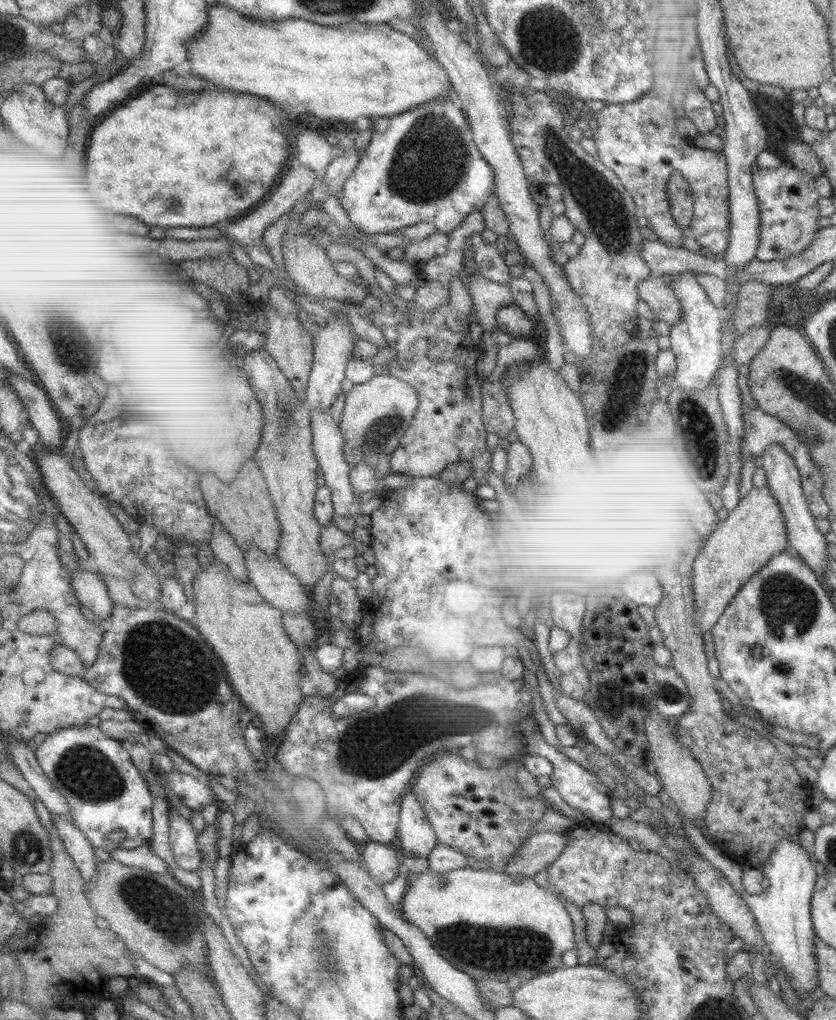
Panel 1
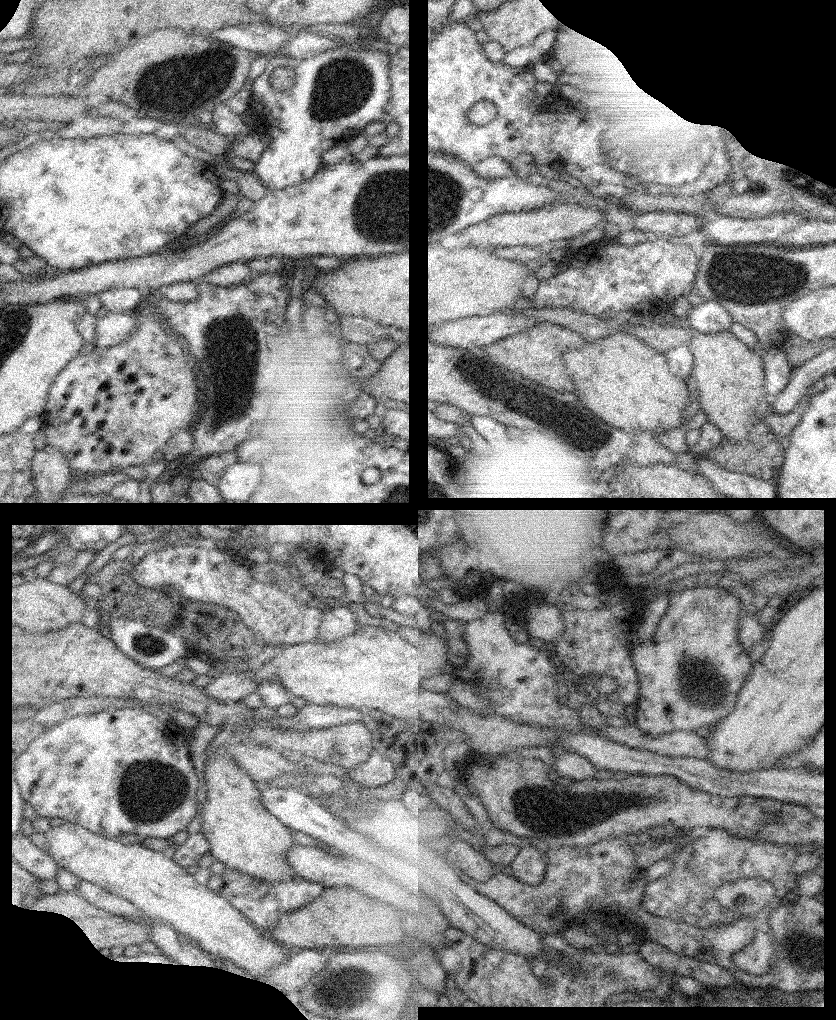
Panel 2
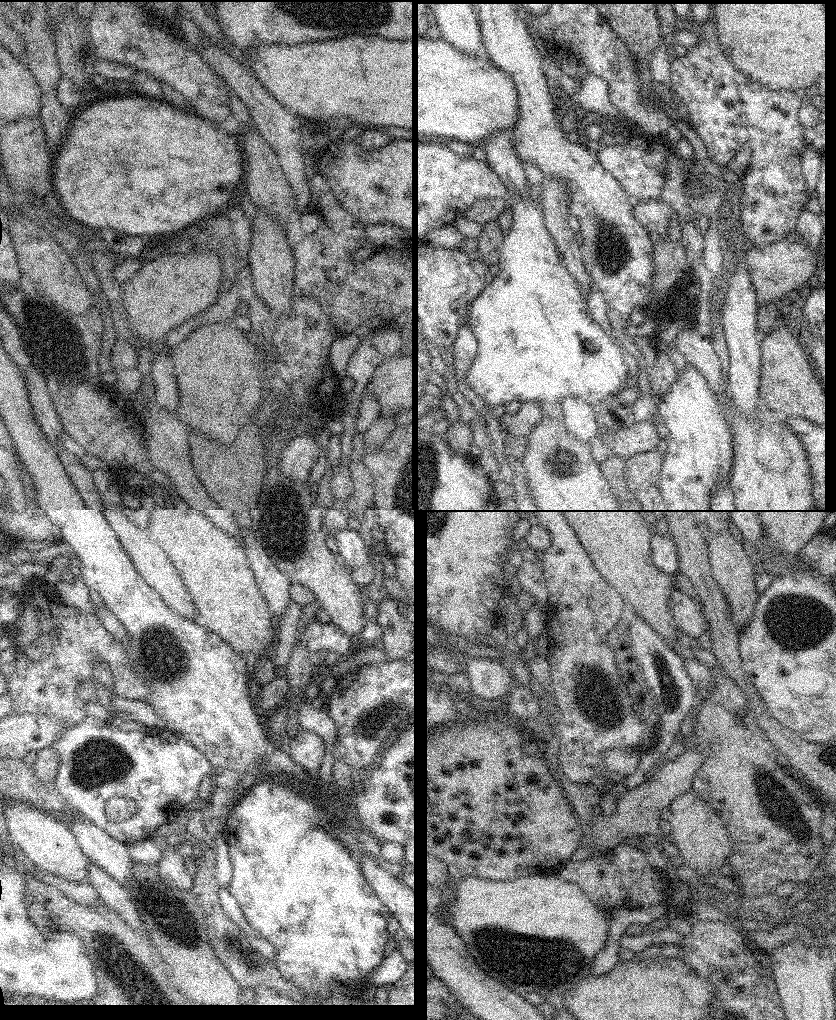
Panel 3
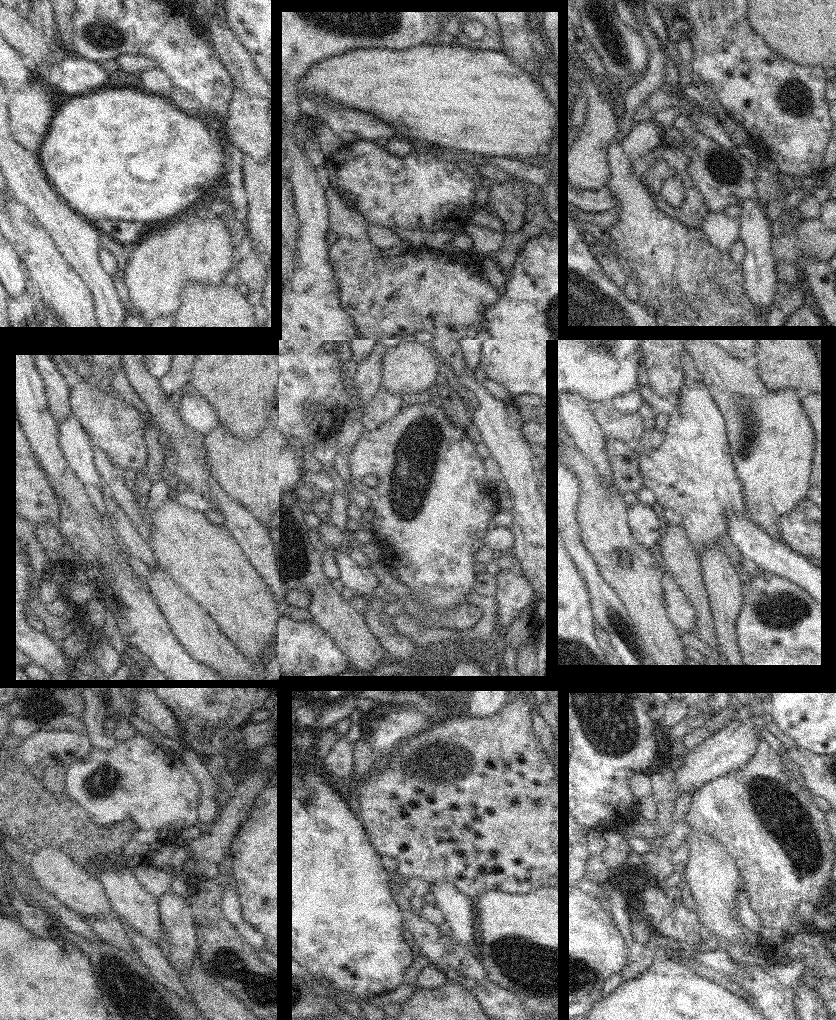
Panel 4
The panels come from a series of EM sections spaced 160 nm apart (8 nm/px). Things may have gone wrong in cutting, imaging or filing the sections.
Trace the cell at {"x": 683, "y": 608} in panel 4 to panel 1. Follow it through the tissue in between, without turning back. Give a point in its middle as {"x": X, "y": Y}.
{"x": 642, "y": 588}

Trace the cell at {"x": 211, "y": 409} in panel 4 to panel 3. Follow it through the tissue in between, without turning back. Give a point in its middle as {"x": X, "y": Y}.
{"x": 168, "y": 397}

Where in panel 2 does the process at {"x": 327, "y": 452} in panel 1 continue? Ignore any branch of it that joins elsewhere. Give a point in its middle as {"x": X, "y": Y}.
{"x": 398, "y": 423}

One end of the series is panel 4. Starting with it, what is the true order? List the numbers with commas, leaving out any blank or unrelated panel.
4, 3, 2, 1

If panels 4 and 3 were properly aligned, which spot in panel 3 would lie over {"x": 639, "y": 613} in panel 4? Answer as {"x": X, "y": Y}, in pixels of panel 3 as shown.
{"x": 662, "y": 629}

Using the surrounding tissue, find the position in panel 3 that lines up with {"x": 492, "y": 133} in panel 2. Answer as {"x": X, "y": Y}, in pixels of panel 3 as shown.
{"x": 66, "y": 623}

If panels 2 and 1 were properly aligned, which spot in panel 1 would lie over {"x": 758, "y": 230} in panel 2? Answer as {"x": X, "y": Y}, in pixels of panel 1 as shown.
{"x": 20, "y": 360}

